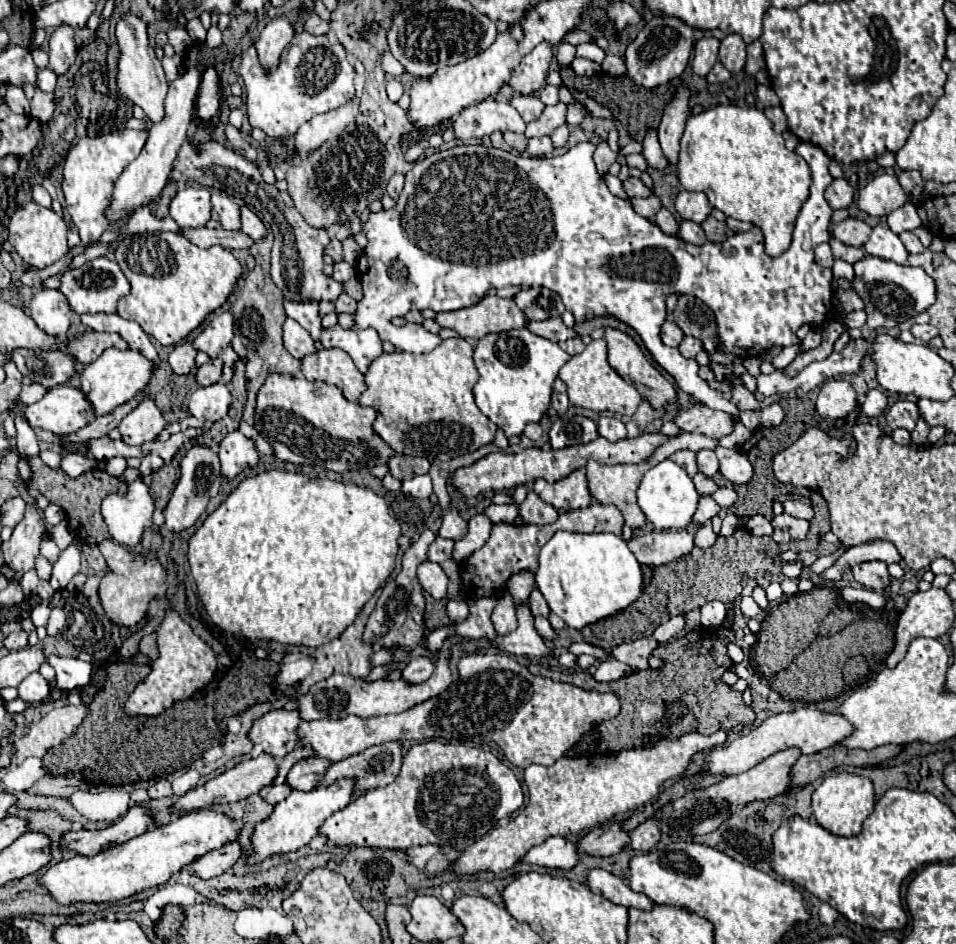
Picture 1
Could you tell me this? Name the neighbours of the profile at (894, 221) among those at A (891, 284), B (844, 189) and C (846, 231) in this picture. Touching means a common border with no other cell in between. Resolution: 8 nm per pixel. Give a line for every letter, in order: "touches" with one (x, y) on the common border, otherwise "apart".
A: apart
B: apart
C: apart

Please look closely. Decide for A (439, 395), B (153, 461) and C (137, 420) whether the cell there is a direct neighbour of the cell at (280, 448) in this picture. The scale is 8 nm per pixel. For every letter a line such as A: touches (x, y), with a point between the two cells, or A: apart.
A: touches (373, 428)
B: apart
C: apart

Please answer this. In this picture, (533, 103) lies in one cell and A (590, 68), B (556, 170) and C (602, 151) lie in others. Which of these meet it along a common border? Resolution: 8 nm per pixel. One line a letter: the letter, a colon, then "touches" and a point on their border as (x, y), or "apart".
A: apart
B: apart
C: apart

